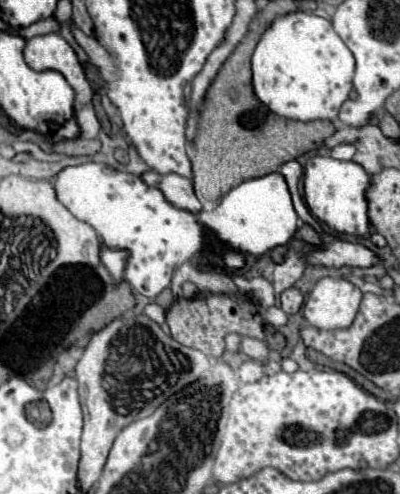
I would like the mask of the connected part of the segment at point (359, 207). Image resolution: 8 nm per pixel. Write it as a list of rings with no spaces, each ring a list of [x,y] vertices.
[[[315,155],[305,165],[303,181],[305,181],[305,203],[319,221],[327,223],[337,233],[347,233],[347,235],[369,233],[367,201],[365,201],[369,175],[361,165],[357,165],[355,161],[337,161],[333,157]]]

